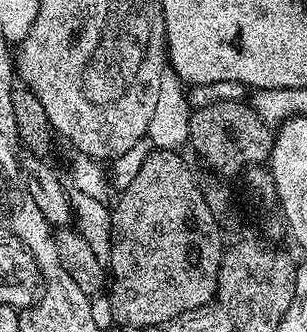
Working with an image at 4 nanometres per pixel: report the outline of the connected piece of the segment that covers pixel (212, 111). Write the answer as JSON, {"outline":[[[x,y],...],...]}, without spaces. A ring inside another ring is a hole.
{"outline":[[[245,100],[219,101],[214,105],[191,112],[191,126],[189,127],[189,144],[209,164],[218,164],[221,172],[229,176],[232,172],[240,173],[250,165],[264,165],[273,152],[274,129],[255,114],[252,103]]]}

